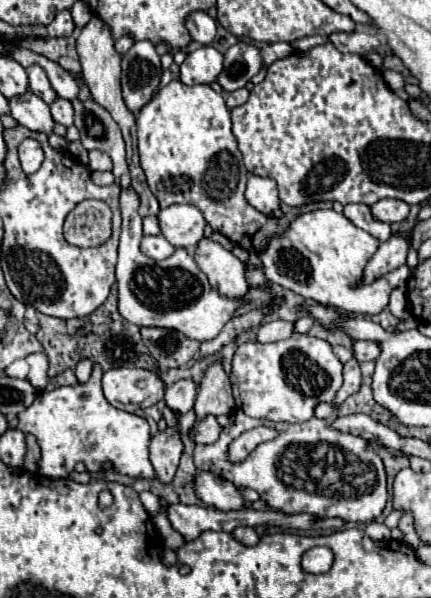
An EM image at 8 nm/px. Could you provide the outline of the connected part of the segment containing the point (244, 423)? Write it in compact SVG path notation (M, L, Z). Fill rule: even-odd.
M234 410L228 426L222 428L214 444L196 444L194 464L198 470L210 470L230 480L234 486L256 490L272 512L286 512L286 516L310 514L318 516L318 520L328 516L348 522L372 522L372 518L382 516L388 502L386 472L374 446L360 436L338 432L330 422L318 418L310 418L302 424L272 424L270 420L258 420L246 416L242 410ZM256 426L274 426L280 434L276 440L258 444L244 462L230 462L226 458L230 442L234 442L240 432L248 432Z

